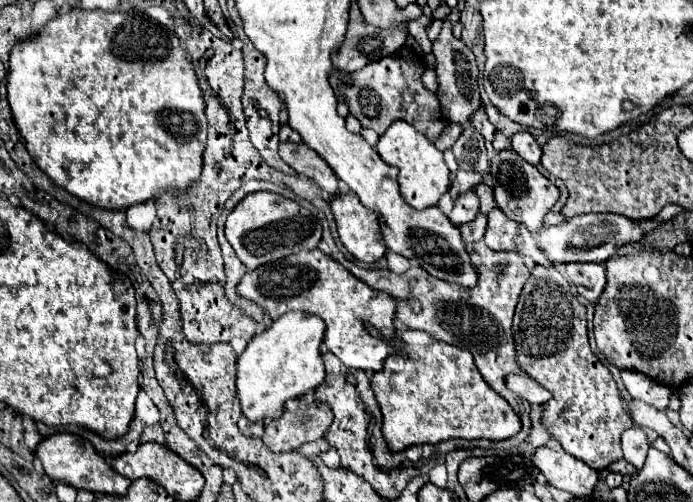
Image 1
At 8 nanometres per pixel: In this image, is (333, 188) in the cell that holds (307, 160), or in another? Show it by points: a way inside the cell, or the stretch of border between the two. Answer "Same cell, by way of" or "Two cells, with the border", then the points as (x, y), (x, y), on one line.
Same cell, by way of (326, 173)

